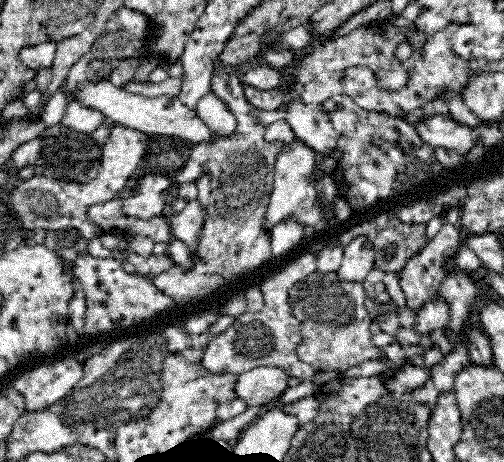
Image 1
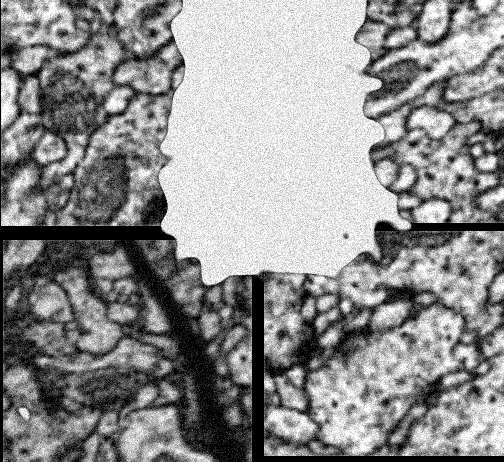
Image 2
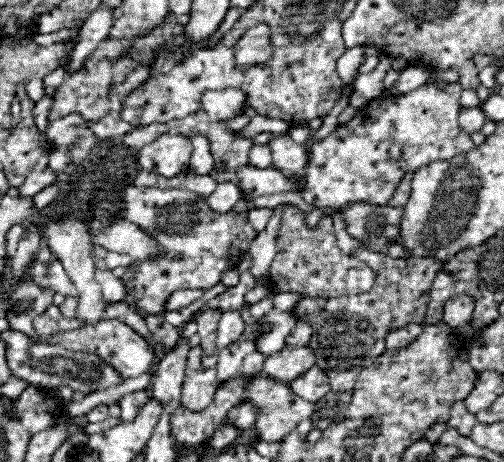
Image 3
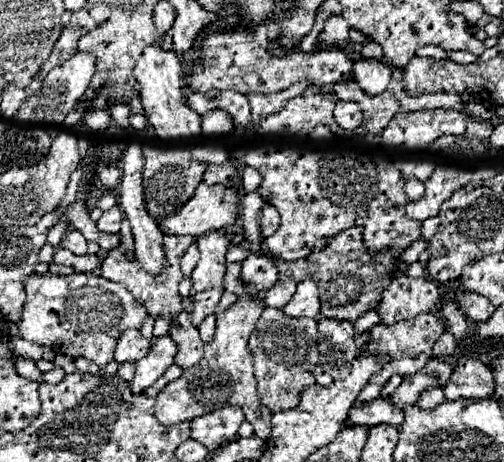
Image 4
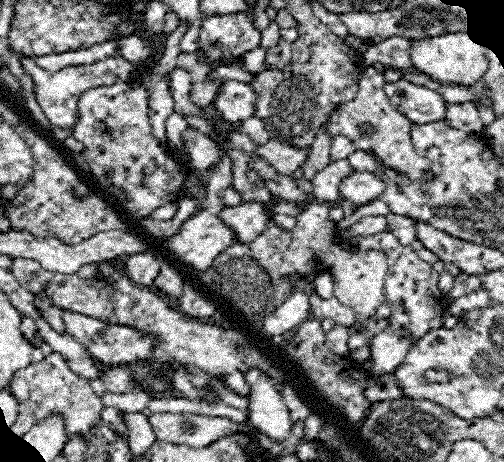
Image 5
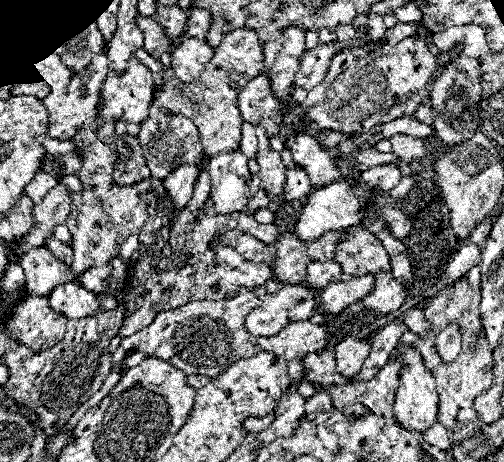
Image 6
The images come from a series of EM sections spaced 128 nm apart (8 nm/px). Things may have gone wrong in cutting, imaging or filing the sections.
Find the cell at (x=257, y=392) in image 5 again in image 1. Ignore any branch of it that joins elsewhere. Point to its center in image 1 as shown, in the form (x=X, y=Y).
(x=168, y=115)

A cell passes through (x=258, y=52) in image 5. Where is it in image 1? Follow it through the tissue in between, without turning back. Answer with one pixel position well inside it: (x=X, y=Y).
(x=392, y=284)

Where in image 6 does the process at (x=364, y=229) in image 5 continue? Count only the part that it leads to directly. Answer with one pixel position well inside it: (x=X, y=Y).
(x=314, y=60)

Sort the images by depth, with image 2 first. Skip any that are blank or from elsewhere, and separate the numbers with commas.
2, 3, 6, 4, 1, 5

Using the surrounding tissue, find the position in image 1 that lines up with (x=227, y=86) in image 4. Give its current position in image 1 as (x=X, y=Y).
(x=259, y=45)

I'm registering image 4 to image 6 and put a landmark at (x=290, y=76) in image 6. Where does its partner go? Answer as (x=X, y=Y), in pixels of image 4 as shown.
(x=148, y=360)

